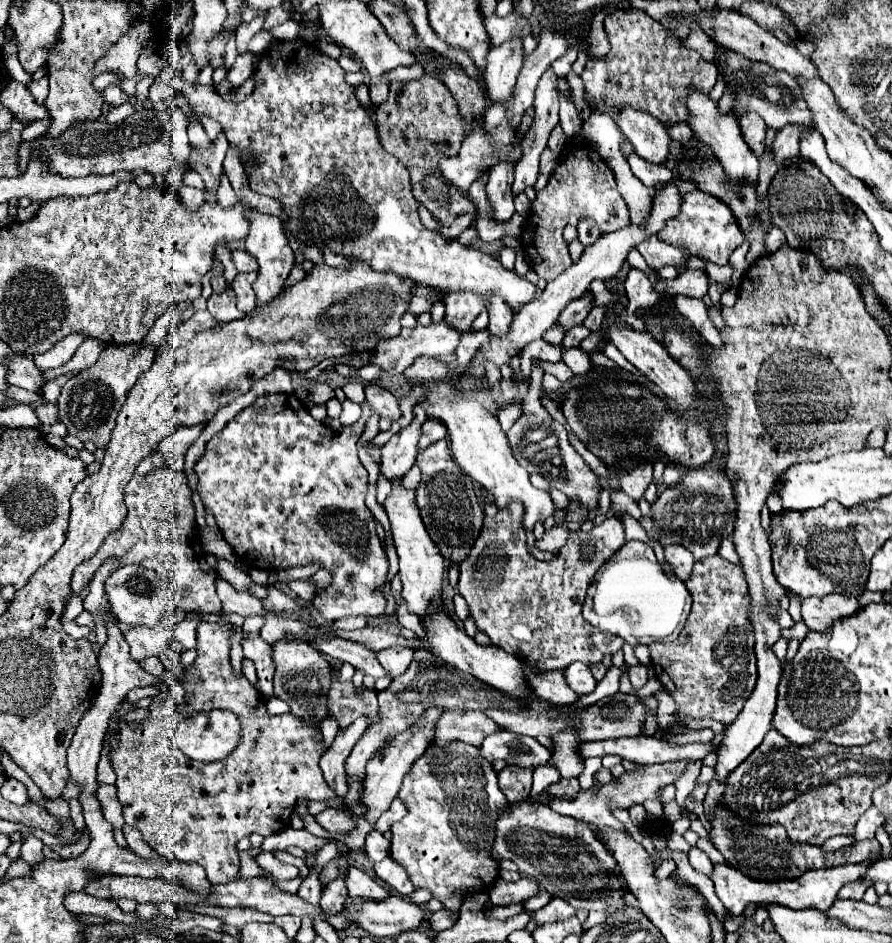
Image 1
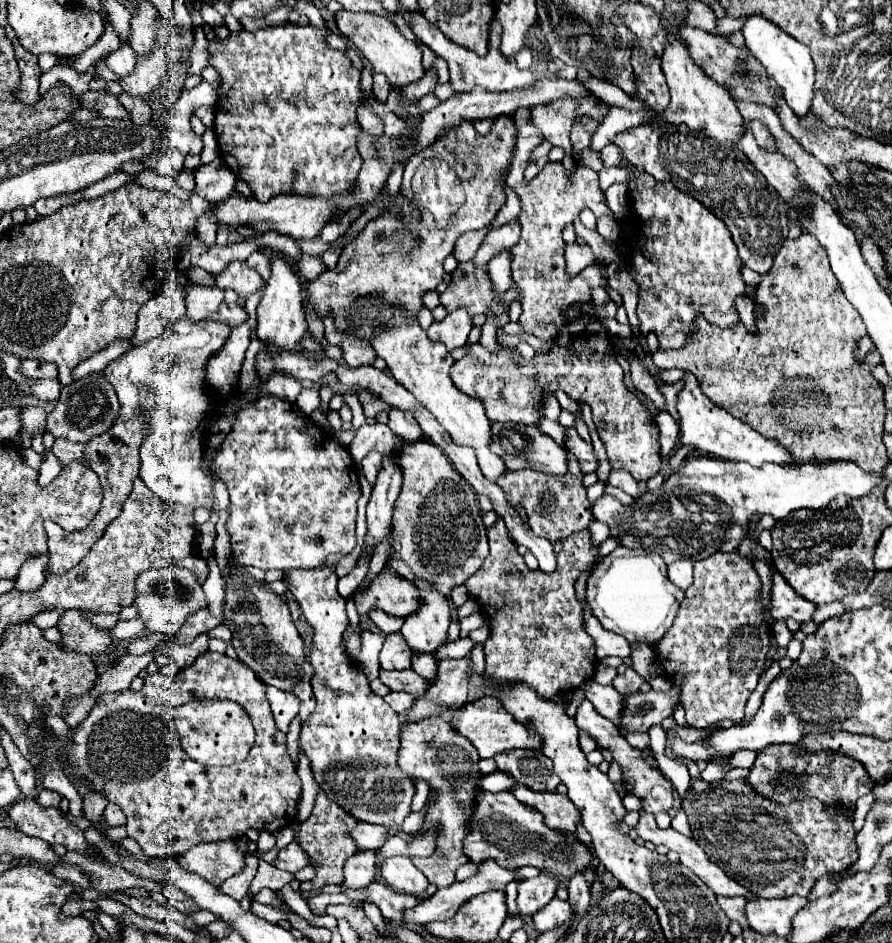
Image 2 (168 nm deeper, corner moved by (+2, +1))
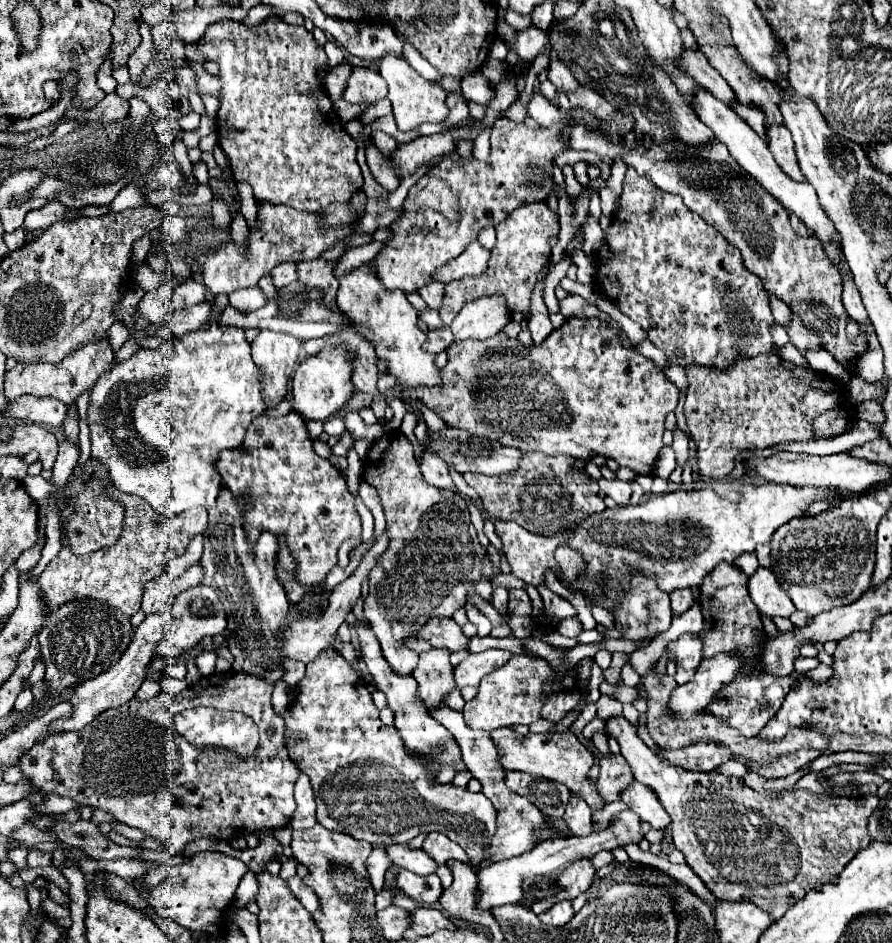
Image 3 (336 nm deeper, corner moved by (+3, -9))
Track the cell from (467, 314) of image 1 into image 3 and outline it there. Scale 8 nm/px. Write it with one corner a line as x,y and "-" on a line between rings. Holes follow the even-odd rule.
528,203
528,205
518,207
514,213
510,213
506,217
506,221
502,221
496,227
498,241
496,241
496,247
492,249
488,271
484,275
478,275
478,277
462,277
462,279
446,285
444,303
440,307
440,315
442,315
444,325
448,327
466,303
470,303
478,297
494,295
494,293
504,295
508,301
508,307
512,311
524,313
524,317
528,319
530,317
530,297
532,297
536,277
550,255
548,239
558,235
558,229
560,229
558,219
548,209
546,203

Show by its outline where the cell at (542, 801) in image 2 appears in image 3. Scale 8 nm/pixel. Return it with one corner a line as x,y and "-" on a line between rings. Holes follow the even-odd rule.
440,707
440,709
432,709
430,715
442,723
456,739
456,743
460,745
460,751
462,751
462,759
466,763
466,767
474,773
474,777
478,777
478,781
482,783
482,793
494,803
494,809
498,811
498,819
496,819
496,833
494,833
494,839
490,839
490,843
484,847
486,855
488,855
488,863
496,863
496,861
502,861
502,859
512,859
512,857
518,857
522,855
524,851
530,851
536,843
534,843
534,831
540,827
550,827
544,813
532,805
528,799
512,793
506,785
504,785
504,779
500,777
500,771
498,769
498,763
496,763
496,757
498,757
498,751
494,747
494,741
490,741
490,733
486,731
472,731
464,725
464,717
460,711
454,711
450,707

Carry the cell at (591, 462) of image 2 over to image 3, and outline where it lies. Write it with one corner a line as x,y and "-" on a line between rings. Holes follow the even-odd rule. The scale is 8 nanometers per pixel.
600,479
598,481
600,491
604,491
608,497
612,497
620,507
628,507
630,505
630,497
632,497
632,487
628,481
608,481
608,479

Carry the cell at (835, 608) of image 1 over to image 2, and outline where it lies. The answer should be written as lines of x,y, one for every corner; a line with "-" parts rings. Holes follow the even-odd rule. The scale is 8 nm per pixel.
773,569
773,589
771,589
771,615
779,621
779,619
787,619
793,617
795,621
803,623
809,621
817,609
815,603
807,601
805,597
799,597
799,593
795,593
795,589

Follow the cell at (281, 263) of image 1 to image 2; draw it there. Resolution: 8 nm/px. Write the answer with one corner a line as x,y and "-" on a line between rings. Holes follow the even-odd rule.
269,257
271,265
271,277
261,289
261,301
257,305
257,337
261,341
273,341
273,345
279,345
281,349
297,349
297,341
303,337
307,323
301,311
301,285
295,273
291,271
289,263
279,257

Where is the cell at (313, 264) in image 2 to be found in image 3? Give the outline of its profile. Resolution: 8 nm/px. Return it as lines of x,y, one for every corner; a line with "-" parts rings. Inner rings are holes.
372,241
370,245
356,247
356,249
344,253
344,255
340,257
336,269
334,269
336,277
342,275
342,273
346,273
346,271
350,271
350,269
354,269
354,267
360,267
362,263
368,263
370,259
374,259
374,255
378,255
378,251
382,251
382,245
380,245
378,241

